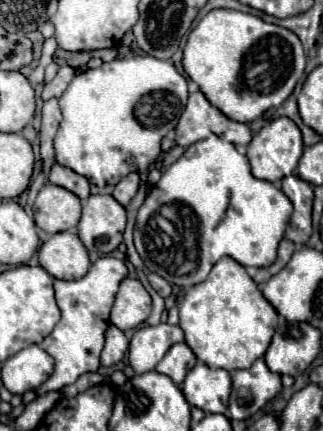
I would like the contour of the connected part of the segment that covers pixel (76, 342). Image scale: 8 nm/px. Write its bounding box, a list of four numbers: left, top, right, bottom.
[37,257,129,395]

